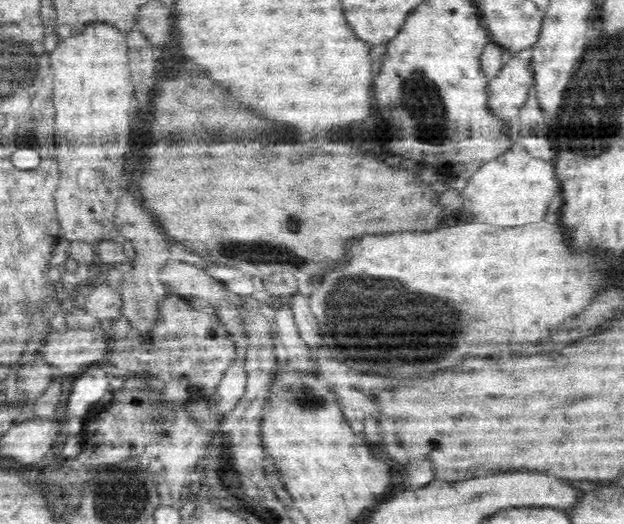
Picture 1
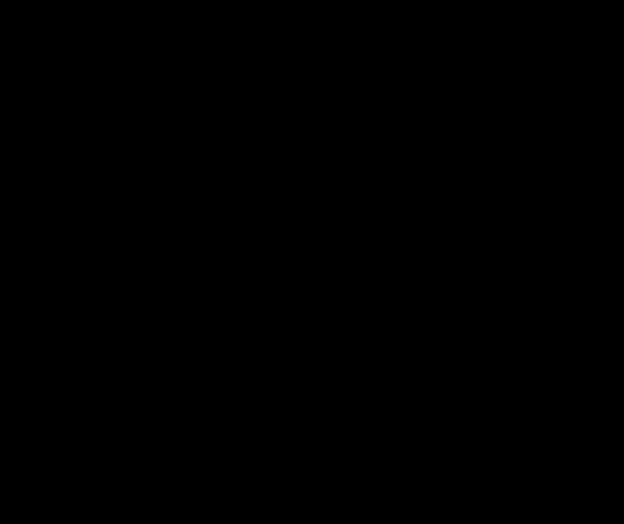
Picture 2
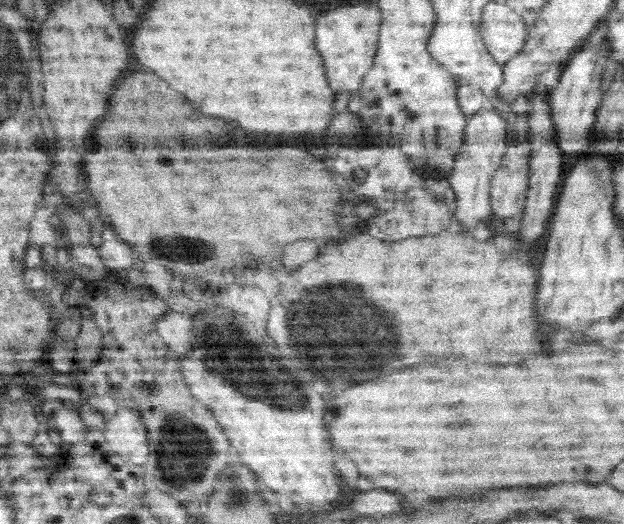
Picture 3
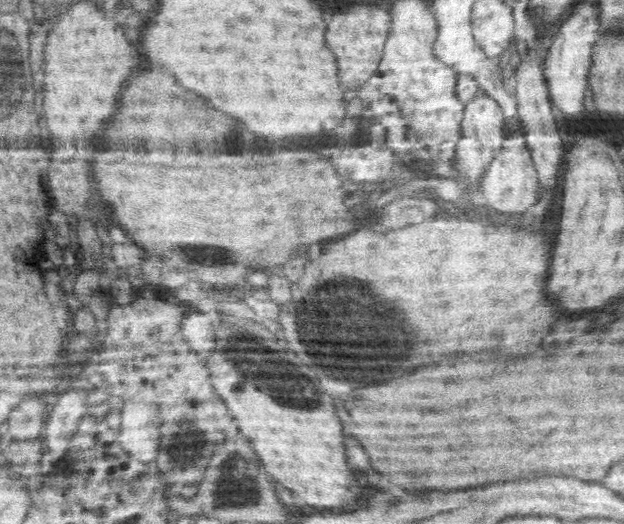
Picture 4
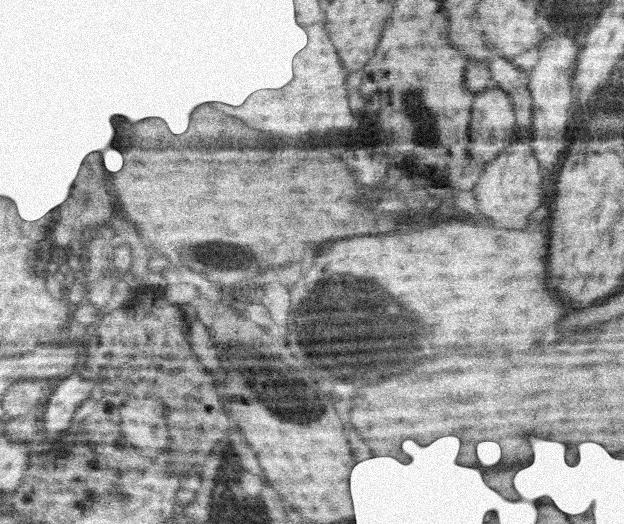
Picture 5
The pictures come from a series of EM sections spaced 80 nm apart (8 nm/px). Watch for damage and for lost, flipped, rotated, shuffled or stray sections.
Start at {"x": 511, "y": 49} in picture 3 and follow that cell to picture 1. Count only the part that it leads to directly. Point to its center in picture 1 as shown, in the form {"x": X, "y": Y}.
{"x": 513, "y": 21}

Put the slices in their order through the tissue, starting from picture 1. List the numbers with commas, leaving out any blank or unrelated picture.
1, 5, 4, 3

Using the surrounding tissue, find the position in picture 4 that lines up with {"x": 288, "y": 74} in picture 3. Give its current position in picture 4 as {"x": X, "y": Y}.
{"x": 293, "y": 76}

